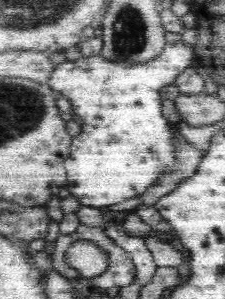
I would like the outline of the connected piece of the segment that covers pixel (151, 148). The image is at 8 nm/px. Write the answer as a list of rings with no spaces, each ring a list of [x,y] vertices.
[[[181,42],[177,44],[167,44],[163,53],[158,55],[153,61],[143,65],[134,65],[133,67],[128,67],[127,64],[111,63],[101,56],[93,55],[91,57],[79,57],[79,59],[71,61],[66,60],[64,63],[59,64],[57,68],[51,72],[51,76],[47,81],[48,85],[53,89],[63,93],[71,100],[73,104],[73,112],[84,121],[82,125],[82,132],[79,137],[73,139],[73,145],[67,159],[65,159],[63,166],[66,170],[67,177],[67,188],[70,191],[71,196],[75,197],[77,202],[81,203],[81,206],[93,207],[93,208],[105,208],[112,206],[123,199],[131,199],[131,197],[138,197],[142,195],[143,191],[159,177],[159,171],[161,171],[161,165],[169,165],[171,159],[173,159],[173,149],[172,138],[171,138],[171,128],[169,128],[169,123],[167,118],[162,115],[162,99],[160,97],[160,90],[163,87],[167,87],[170,84],[173,85],[174,80],[189,66],[191,65],[192,59],[192,48],[189,45],[185,45]]]

